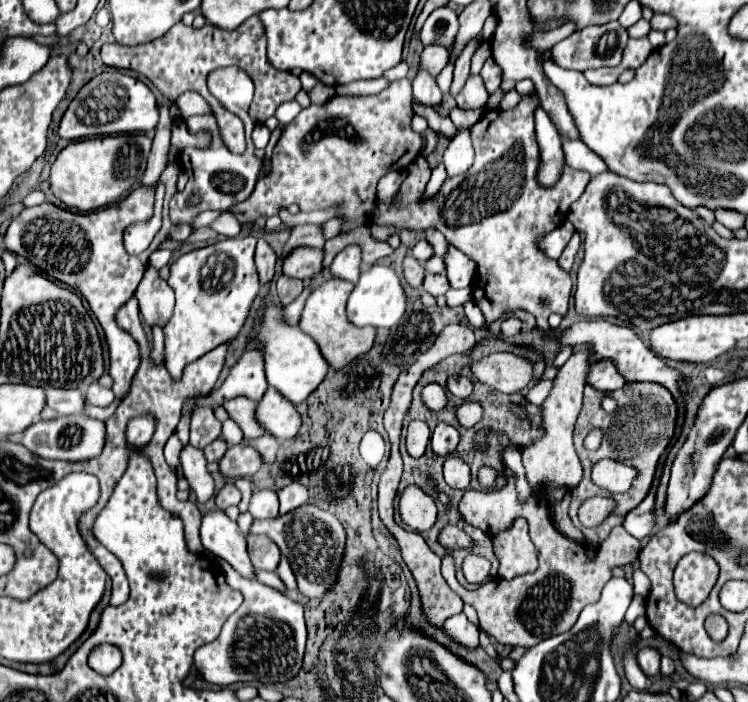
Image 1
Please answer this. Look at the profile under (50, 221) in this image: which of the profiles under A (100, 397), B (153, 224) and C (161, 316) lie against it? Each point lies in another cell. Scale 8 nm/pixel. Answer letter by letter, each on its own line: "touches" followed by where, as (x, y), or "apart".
A: touches (113, 393)
B: touches (145, 220)
C: touches (140, 281)

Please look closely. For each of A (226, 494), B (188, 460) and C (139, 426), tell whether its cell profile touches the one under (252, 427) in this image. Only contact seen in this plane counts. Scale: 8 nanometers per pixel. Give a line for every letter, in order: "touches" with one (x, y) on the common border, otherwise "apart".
A: apart
B: apart
C: apart

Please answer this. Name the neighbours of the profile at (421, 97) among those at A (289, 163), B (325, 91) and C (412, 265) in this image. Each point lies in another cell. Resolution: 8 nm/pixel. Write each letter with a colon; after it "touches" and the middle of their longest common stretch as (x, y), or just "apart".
A: touches (412, 91)
B: apart
C: apart

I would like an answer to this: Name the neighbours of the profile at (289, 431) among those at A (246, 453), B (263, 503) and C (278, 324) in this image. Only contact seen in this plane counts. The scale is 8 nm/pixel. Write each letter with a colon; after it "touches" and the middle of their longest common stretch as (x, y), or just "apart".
A: apart
B: apart
C: touches (283, 395)

